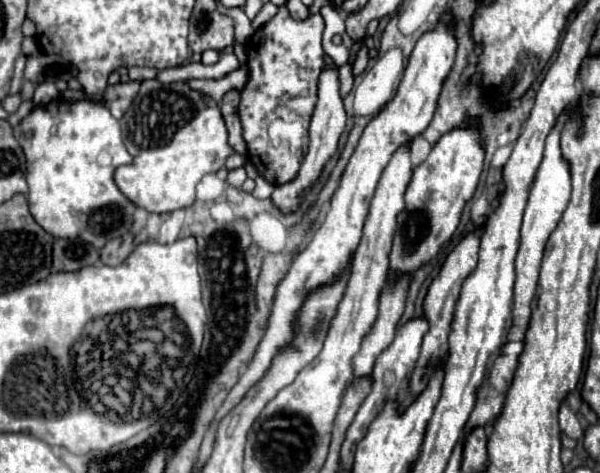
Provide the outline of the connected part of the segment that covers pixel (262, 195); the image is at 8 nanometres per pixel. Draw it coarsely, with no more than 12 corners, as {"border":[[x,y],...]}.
{"border":[[257,177],[257,187],[253,197],[269,199],[273,185],[269,185],[263,177]]}

